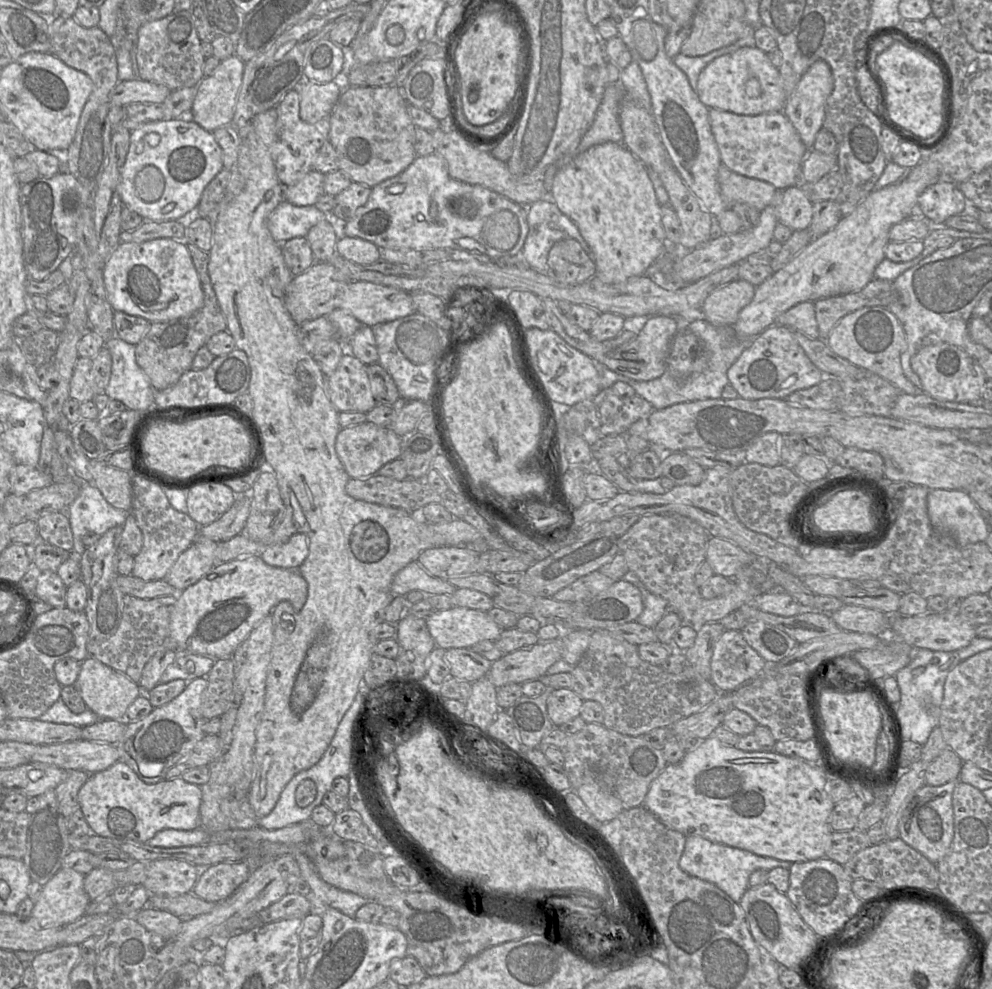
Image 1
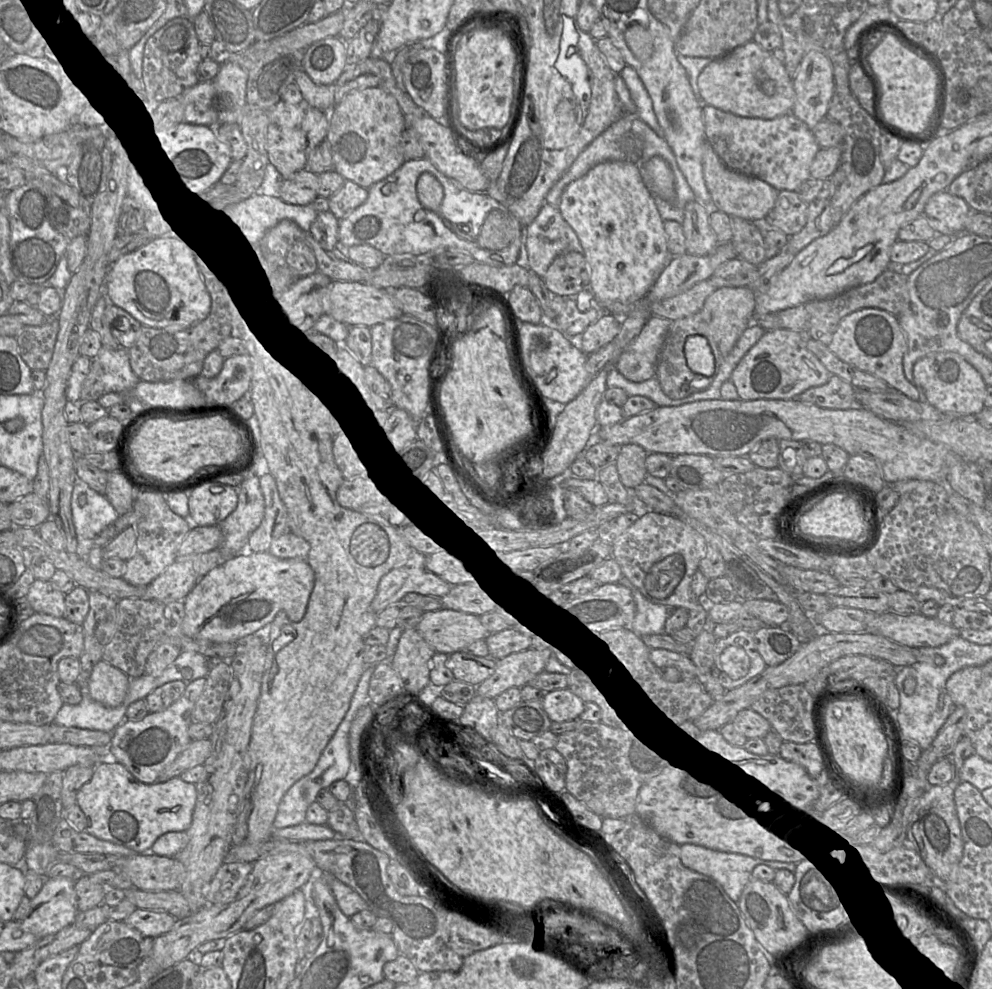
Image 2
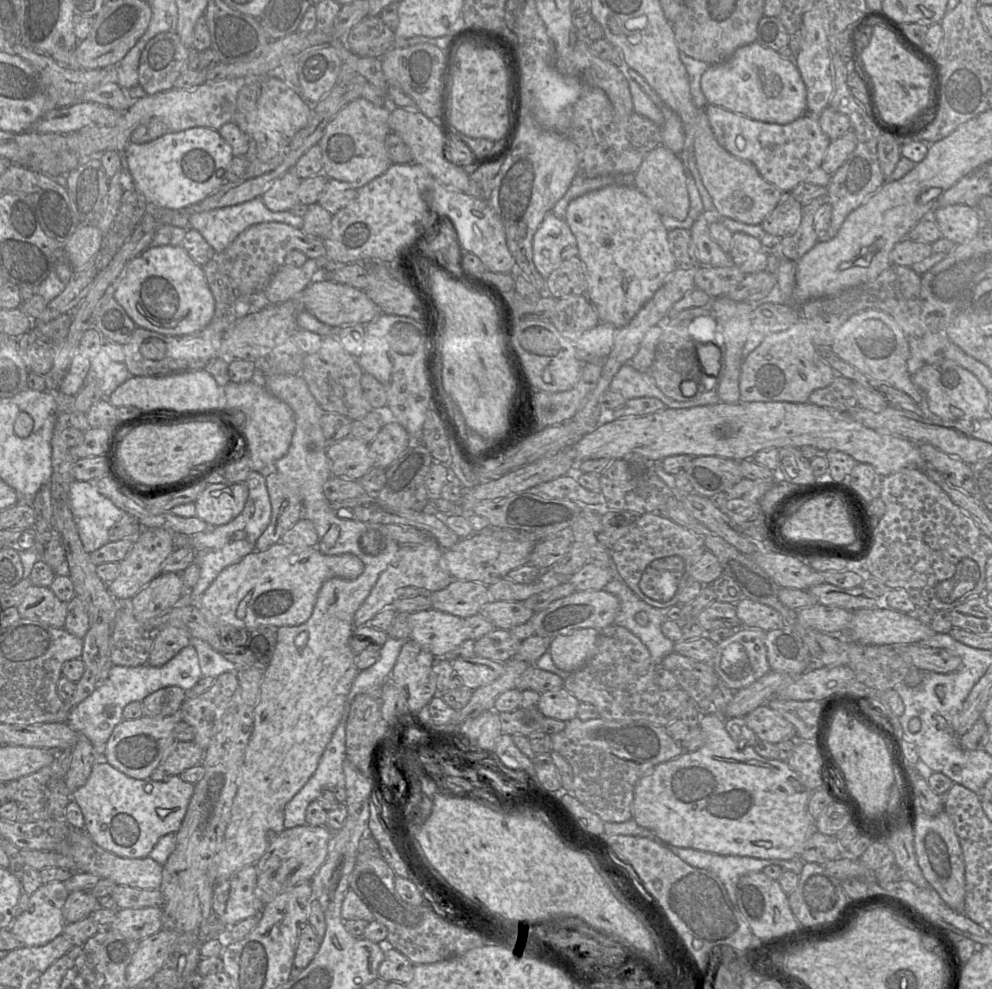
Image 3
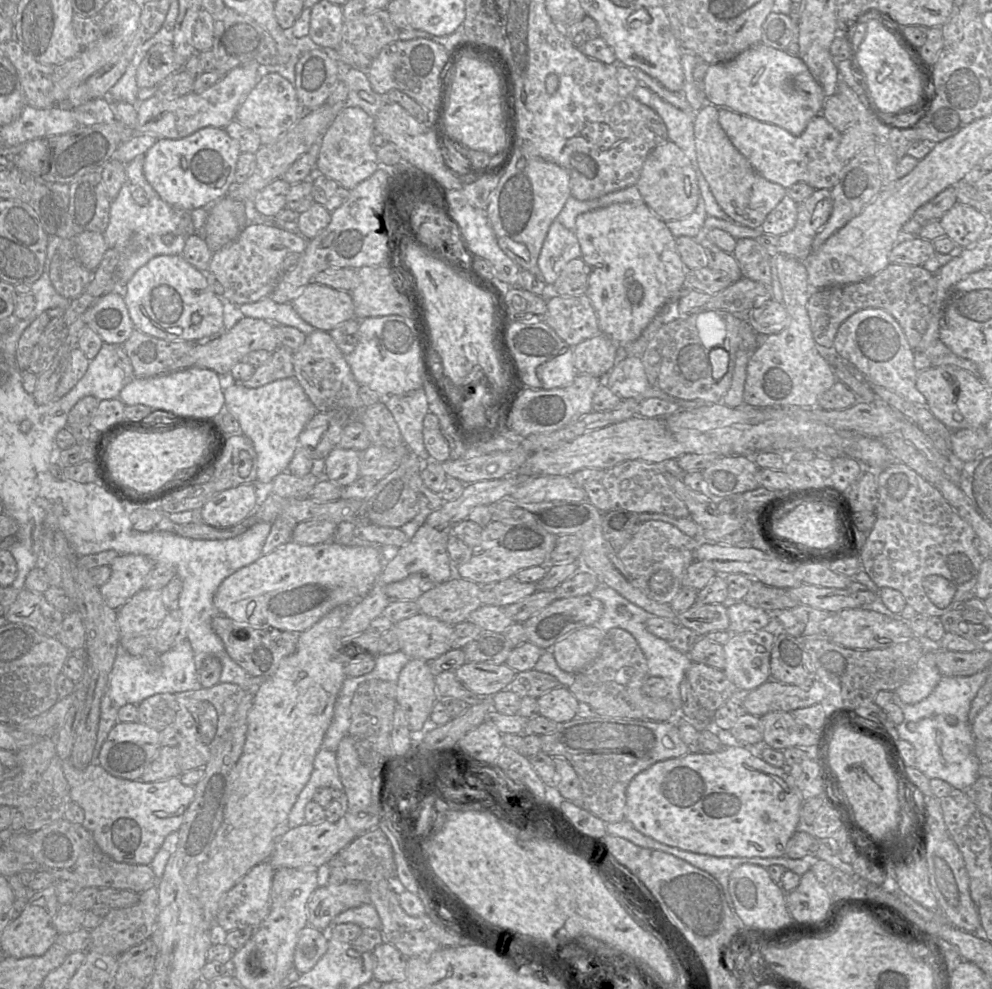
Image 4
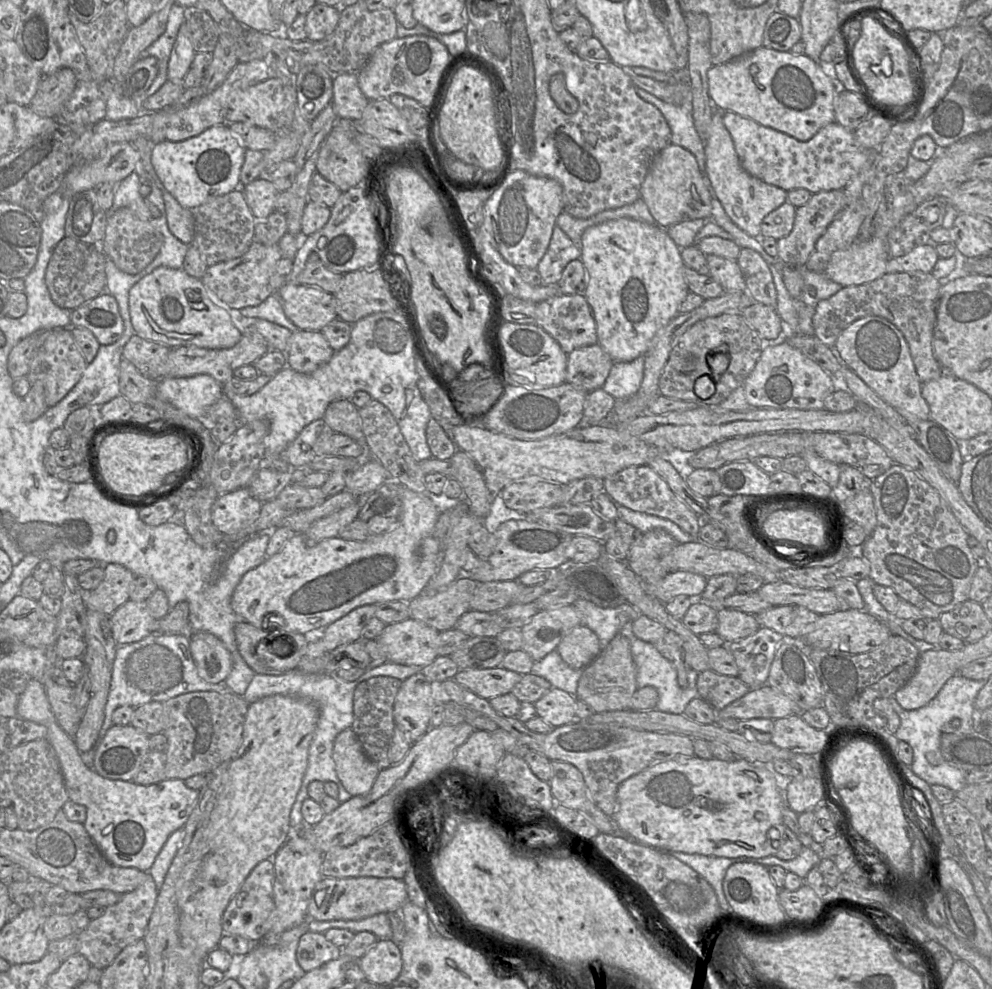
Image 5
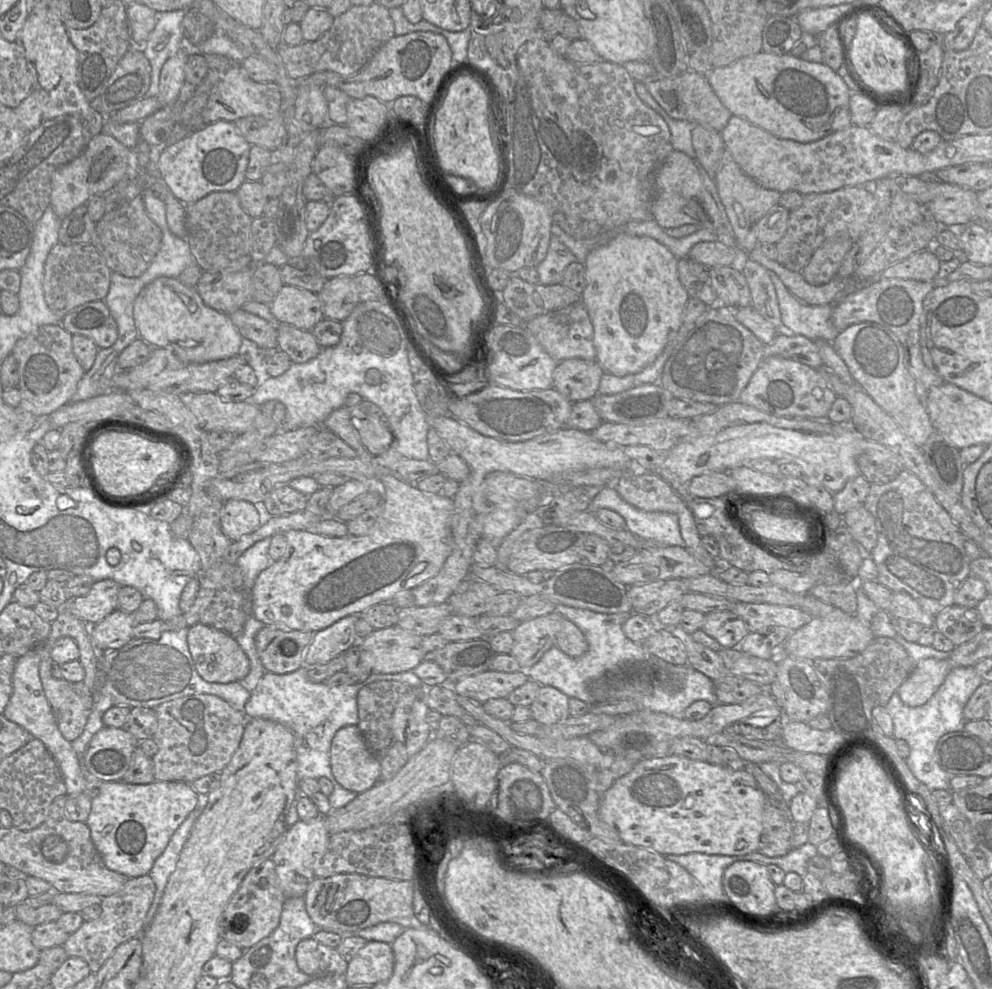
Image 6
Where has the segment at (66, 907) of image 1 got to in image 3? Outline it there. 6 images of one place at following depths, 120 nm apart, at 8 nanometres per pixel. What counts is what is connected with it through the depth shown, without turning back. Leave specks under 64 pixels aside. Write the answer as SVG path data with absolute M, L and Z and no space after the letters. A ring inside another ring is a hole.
M52 881L29 895L27 908L9 927L22 946L43 946L63 933L62 907L69 894L63 882Z

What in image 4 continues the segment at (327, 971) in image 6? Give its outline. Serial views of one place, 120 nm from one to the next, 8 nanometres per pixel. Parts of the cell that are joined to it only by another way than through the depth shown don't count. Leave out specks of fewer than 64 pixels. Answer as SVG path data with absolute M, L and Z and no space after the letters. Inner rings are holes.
M307 925L298 935L293 966L300 973L311 970L328 948L328 933Z

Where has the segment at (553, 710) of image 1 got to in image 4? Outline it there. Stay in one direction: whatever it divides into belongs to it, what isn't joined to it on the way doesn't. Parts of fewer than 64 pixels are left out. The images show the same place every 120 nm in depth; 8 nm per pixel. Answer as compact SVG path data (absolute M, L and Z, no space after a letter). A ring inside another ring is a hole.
M559 686L537 698L539 714L556 723L565 723L577 716L579 701L568 687Z

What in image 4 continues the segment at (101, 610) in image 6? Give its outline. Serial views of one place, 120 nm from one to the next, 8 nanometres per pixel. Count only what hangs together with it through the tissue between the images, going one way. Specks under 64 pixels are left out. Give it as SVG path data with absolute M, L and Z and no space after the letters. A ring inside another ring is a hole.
M126 554L117 556L110 567L109 580L99 588L105 603L118 610L144 589L146 578L155 563L144 555Z

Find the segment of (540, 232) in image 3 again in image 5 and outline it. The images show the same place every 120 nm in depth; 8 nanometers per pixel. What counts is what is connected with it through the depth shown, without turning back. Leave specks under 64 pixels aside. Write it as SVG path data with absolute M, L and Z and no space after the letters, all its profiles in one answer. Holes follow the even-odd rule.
M555 225L548 249L539 262L537 271L543 284L558 284L569 262L581 259L581 248L557 225Z

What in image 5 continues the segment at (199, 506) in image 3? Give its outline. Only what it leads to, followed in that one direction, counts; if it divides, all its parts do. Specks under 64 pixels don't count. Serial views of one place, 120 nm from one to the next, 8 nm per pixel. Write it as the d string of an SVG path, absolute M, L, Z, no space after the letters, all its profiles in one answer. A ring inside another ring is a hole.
M247 487L221 494L212 508L212 521L222 534L236 534L255 521L261 510L262 502L253 497Z

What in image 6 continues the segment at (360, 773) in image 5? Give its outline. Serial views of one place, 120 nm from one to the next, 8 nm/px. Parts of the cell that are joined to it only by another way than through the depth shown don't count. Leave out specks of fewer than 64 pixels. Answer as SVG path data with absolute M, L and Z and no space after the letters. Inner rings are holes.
M357 725L340 728L331 744L330 765L338 783L358 794L381 778L381 762L367 747Z

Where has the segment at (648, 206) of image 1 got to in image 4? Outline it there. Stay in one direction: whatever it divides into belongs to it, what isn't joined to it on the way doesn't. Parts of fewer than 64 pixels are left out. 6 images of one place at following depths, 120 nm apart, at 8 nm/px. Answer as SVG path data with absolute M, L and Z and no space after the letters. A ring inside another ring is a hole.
M614 203L580 214L576 231L582 256L590 268L586 295L595 309L600 331L620 347L635 341L651 320L686 288L687 269L665 221L646 204Z

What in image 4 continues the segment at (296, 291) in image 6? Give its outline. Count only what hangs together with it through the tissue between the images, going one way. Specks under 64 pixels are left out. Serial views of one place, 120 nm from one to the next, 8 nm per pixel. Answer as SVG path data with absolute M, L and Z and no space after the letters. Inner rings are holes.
M310 282L291 302L296 312L318 330L330 332L341 323L355 318L355 308L350 292Z

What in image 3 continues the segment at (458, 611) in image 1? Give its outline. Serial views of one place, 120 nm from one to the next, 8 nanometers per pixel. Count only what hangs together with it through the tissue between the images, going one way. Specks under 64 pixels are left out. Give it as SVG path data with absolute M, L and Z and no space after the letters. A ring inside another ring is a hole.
M436 609L410 613L410 639L442 658L467 639L463 618Z

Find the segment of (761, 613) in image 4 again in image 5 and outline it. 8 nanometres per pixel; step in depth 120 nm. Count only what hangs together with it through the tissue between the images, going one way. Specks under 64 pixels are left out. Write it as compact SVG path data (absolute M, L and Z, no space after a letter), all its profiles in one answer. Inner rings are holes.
M724 608L717 612L718 624L715 632L726 644L737 642L754 634L760 624L756 615L735 609Z

